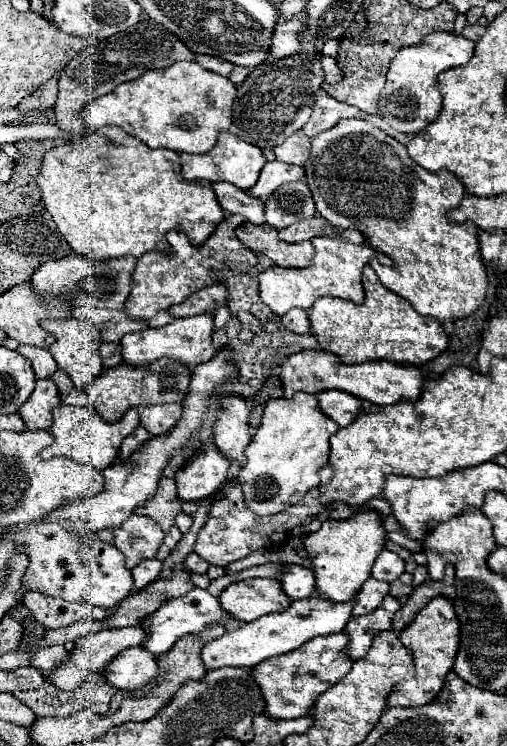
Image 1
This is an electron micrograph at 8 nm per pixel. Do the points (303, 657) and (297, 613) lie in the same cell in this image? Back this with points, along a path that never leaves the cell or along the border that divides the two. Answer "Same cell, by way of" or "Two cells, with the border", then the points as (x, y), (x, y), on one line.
Two cells, with the border (251, 669), (257, 667), (264, 660), (274, 656), (286, 655), (301, 648), (308, 640), (318, 636), (338, 634), (338, 632), (343, 631)

